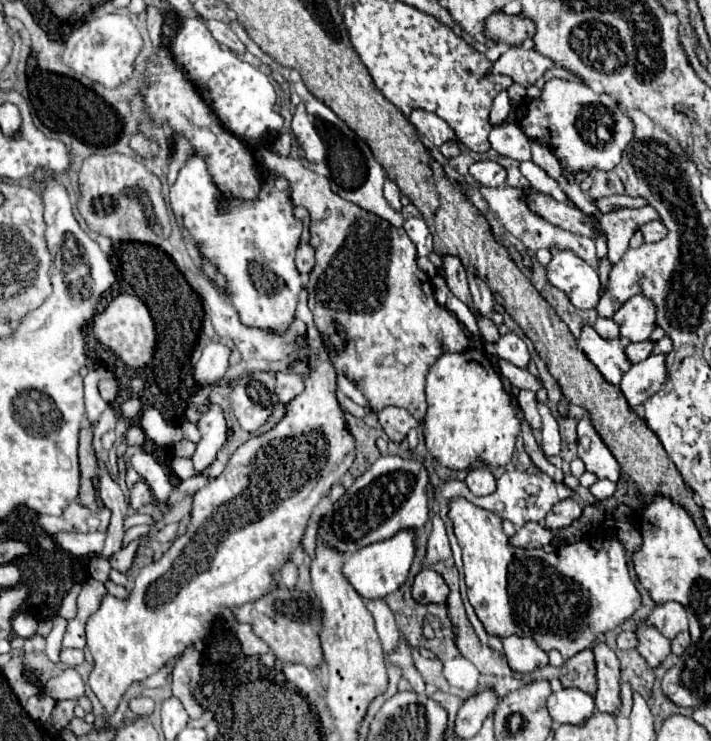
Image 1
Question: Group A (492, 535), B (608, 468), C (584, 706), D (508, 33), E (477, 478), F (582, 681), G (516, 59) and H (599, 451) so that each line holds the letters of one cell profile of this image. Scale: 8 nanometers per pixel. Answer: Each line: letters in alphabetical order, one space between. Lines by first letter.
A
B H
C
D
E
F
G

